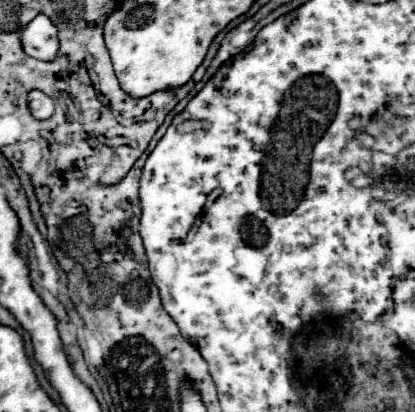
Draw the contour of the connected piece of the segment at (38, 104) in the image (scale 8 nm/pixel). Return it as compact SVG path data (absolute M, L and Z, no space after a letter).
M31 91L29 93L29 109L31 109L31 113L33 113L35 119L47 119L47 117L53 115L55 105L53 105L53 99L47 97L45 93Z

